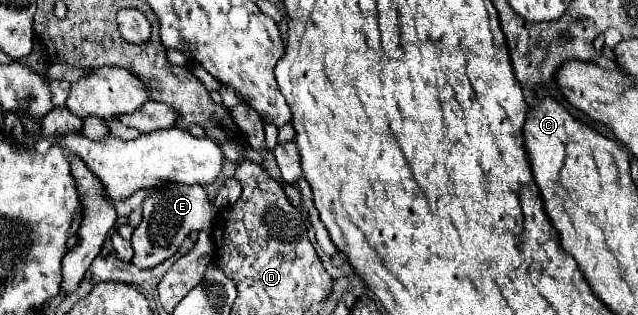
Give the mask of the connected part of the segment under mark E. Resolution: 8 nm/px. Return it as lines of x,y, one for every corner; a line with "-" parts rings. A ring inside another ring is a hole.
164,185
156,193
164,195
150,195
144,199
144,219
134,229
130,239
134,249
132,263
140,269
152,269
172,257
188,233
210,231
218,213
212,199
198,185

